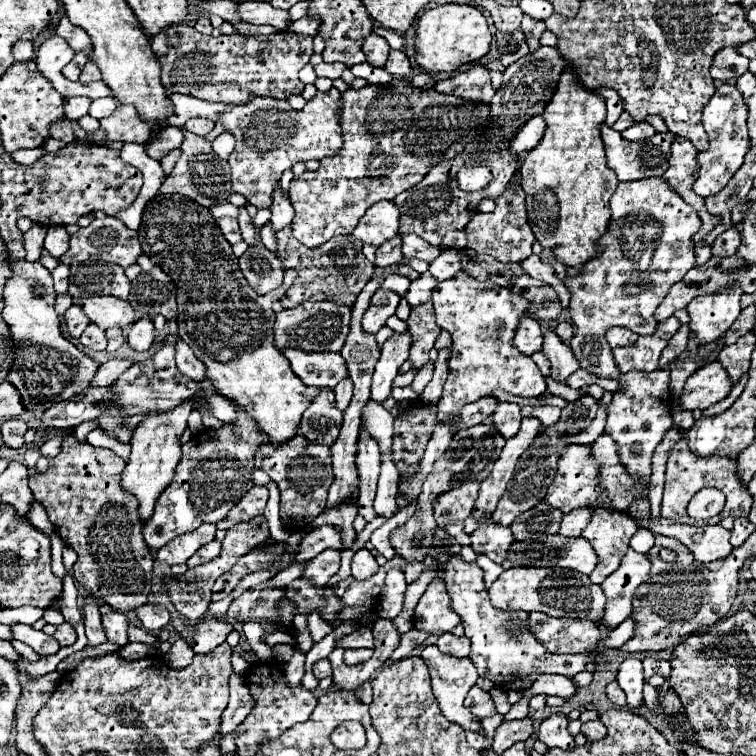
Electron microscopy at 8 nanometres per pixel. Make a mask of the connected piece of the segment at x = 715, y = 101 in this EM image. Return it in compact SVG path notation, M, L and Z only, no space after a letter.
M720 85L710 99L710 103L704 107L704 127L710 135L710 149L704 153L698 153L698 179L694 183L694 191L702 197L710 197L720 193L726 183L732 179L732 175L742 167L744 155L748 153L750 139L748 139L748 127L746 127L746 105L740 95L740 91L734 85Z

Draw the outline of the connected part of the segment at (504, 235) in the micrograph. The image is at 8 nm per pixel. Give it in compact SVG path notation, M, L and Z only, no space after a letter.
M512 185L496 199L496 209L492 213L478 213L472 215L468 227L464 229L466 237L468 237L468 249L474 249L476 253L486 253L492 255L494 259L502 261L502 263L520 263L524 259L528 259L528 255L532 253L532 243L534 233L528 225L528 217L526 217L526 205L524 205L524 191L520 185Z

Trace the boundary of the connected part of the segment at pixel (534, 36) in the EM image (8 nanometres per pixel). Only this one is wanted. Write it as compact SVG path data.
M524 15L522 31L526 35L526 43L528 43L530 51L536 51L540 47L540 35L546 31L546 25L544 25L544 21L536 21L536 19Z

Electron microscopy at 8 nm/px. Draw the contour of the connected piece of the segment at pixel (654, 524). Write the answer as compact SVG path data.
M660 517L660 521L646 519L642 523L642 527L650 529L652 533L658 533L658 535L678 539L682 545L686 545L694 553L696 561L700 561L700 563L710 563L710 561L716 561L716 559L724 559L734 549L730 545L730 531L724 529L722 525L696 527L696 525L674 523L670 519Z

